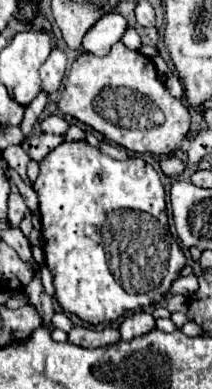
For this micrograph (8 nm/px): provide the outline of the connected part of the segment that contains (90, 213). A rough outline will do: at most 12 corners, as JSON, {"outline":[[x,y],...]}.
{"outline":[[85,140],[39,166],[45,264],[89,324],[185,266],[165,188]]}

